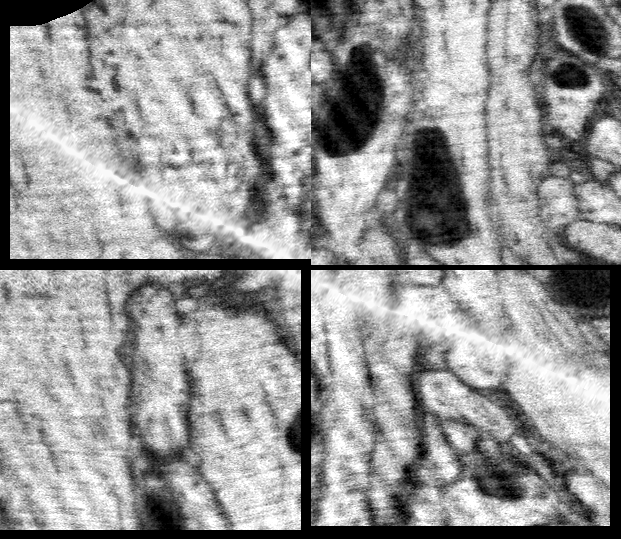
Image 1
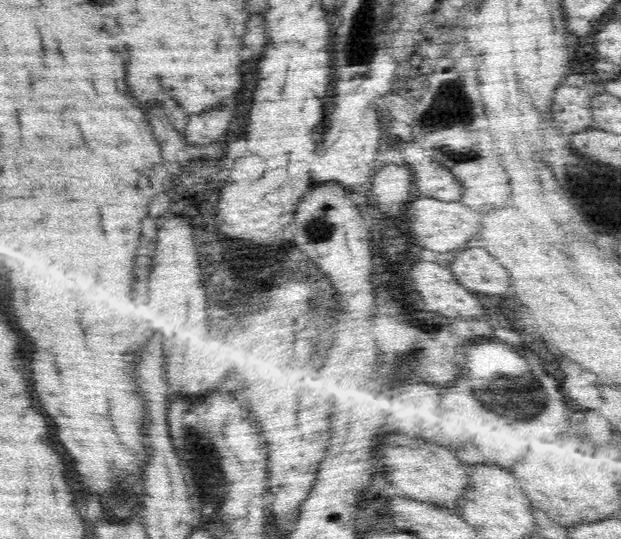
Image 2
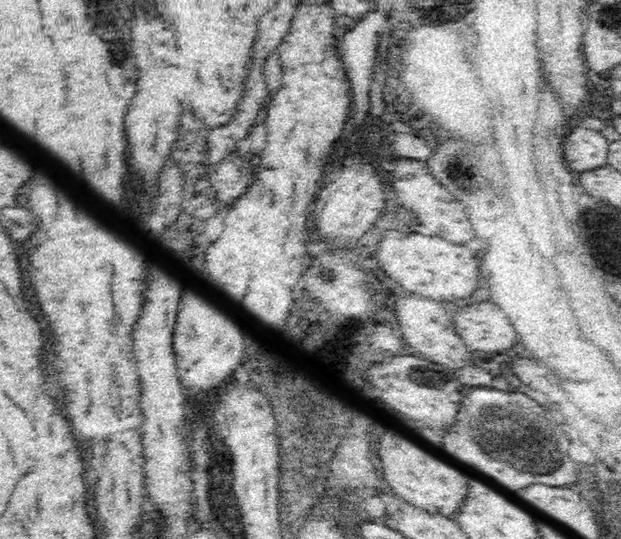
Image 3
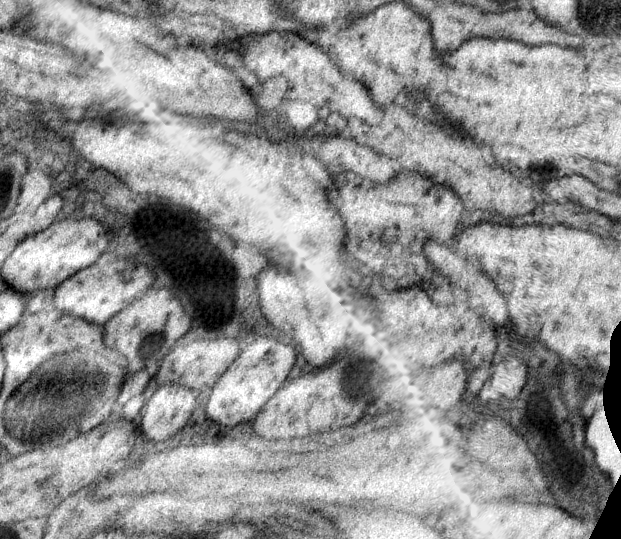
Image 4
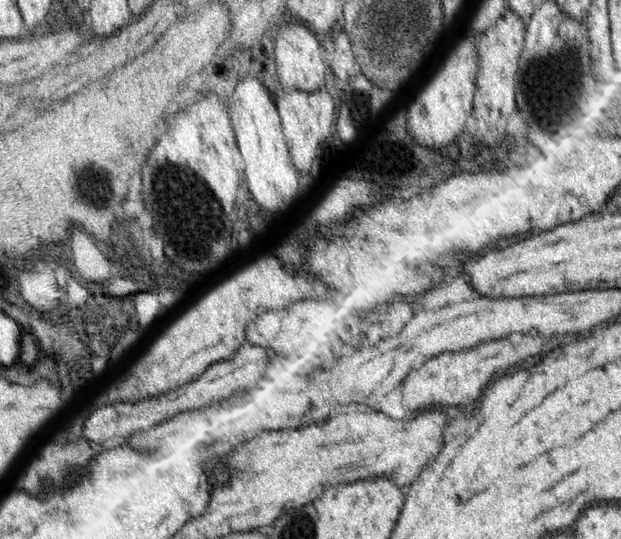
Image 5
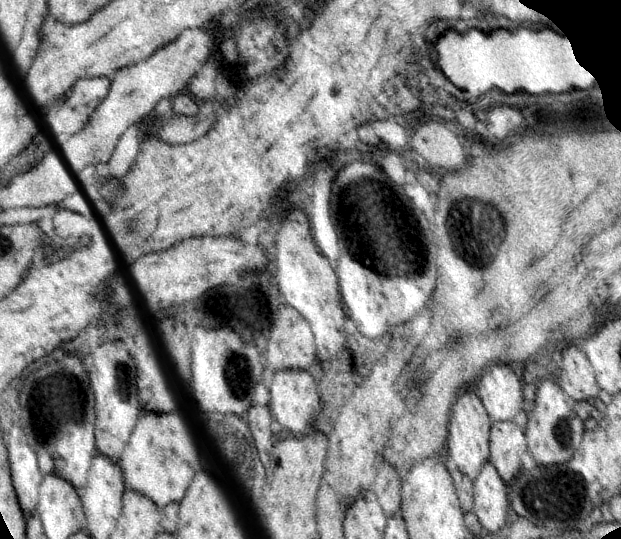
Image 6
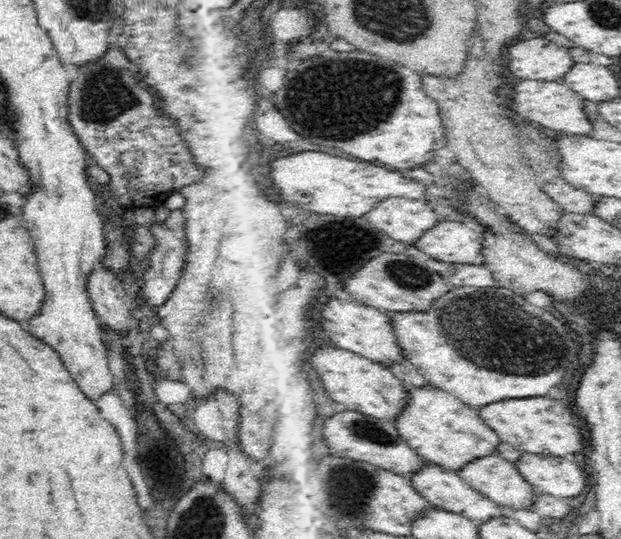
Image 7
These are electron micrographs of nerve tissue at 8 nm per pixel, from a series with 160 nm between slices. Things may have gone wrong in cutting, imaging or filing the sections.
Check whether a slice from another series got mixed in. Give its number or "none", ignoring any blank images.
none

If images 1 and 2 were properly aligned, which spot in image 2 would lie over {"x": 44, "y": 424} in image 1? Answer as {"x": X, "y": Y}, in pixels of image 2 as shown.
{"x": 73, "y": 326}

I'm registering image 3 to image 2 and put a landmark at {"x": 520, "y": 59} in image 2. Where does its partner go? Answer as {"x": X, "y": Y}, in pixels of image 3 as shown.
{"x": 537, "y": 99}

